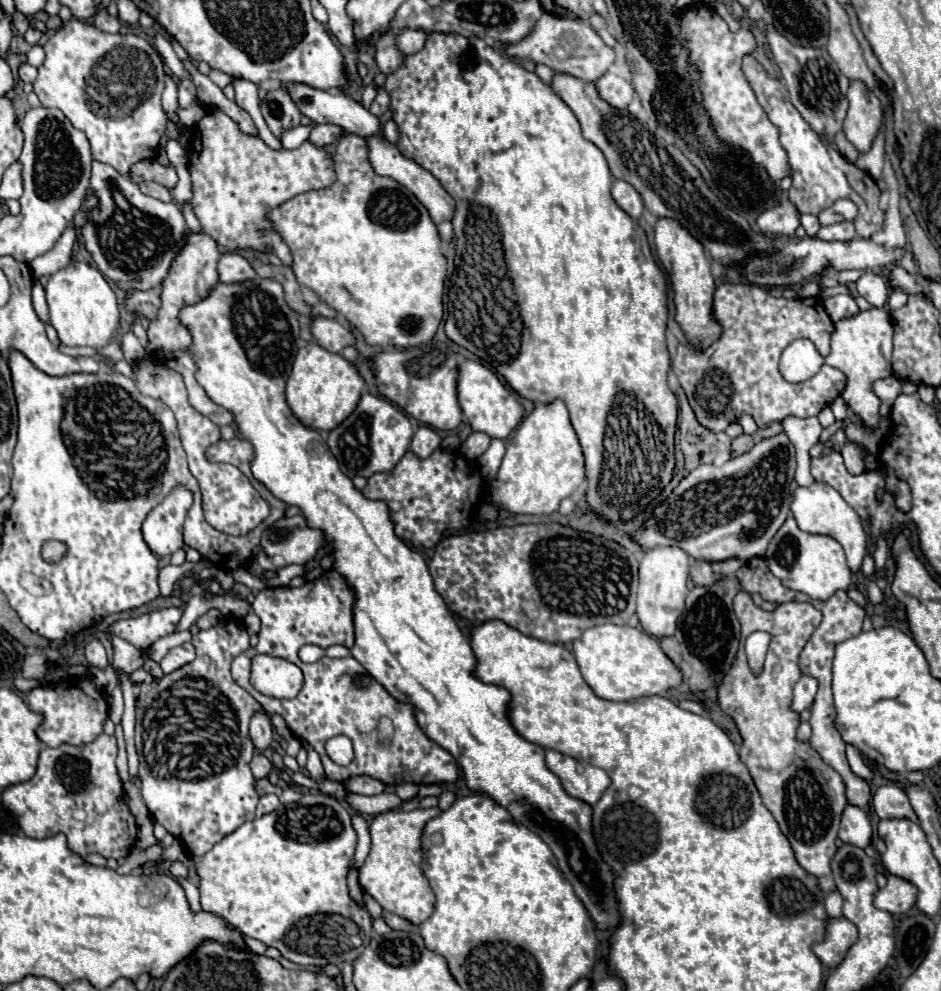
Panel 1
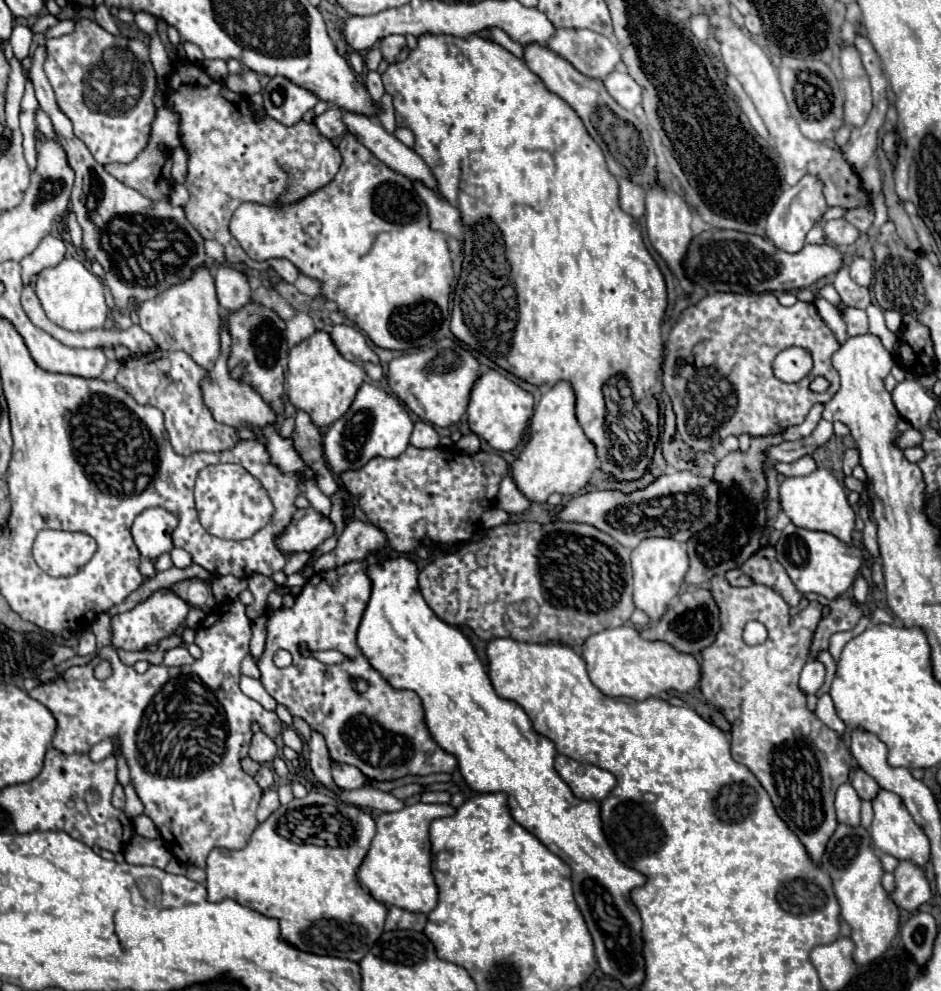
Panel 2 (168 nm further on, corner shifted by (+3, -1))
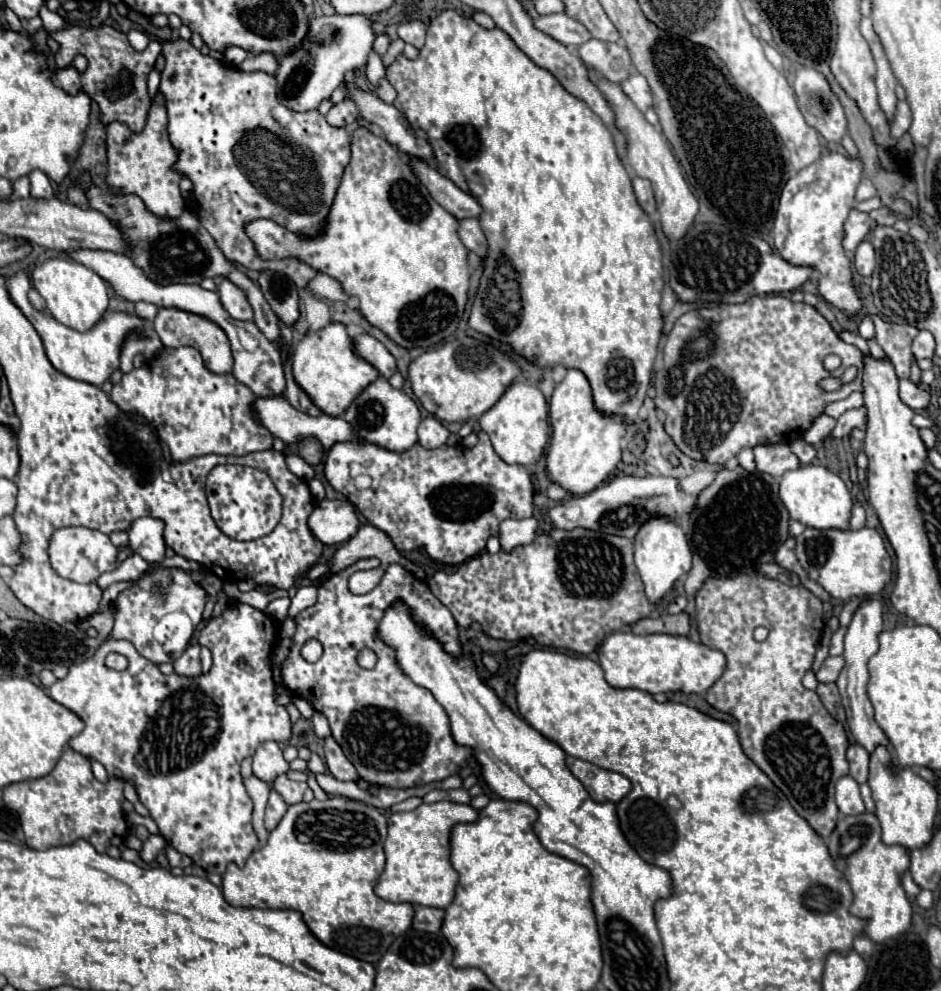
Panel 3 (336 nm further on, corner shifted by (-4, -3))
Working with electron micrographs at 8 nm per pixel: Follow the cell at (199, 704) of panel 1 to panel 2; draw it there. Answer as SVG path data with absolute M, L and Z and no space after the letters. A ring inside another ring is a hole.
M228 601L220 603L198 625L194 643L202 649L202 657L192 665L152 665L146 673L140 675L134 671L134 667L124 665L116 649L108 645L98 649L90 663L80 667L74 665L58 679L42 683L30 691L30 695L46 705L58 721L58 729L52 739L54 749L62 753L88 753L94 743L104 739L120 741L120 755L130 767L130 783L144 803L144 815L154 821L166 847L184 865L196 865L204 869L206 857L212 849L242 849L258 825L256 807L262 789L240 769L240 759L248 755L254 721L258 721L261 730L273 740L282 731L282 721L274 711L266 711L258 701L246 697L238 687L242 677L240 663L248 655L250 637L252 621L246 615L246 607L240 601ZM100 659L108 659L112 663L112 675L104 681L96 679L92 673Z

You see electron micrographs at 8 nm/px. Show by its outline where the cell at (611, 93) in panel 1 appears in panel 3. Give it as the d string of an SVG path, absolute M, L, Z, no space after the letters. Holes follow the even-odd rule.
M633 73L629 75L623 83L621 83L621 91L633 101L633 105L639 109L639 111L647 111L653 103L653 97L651 97L651 89L647 85L647 79L639 73Z

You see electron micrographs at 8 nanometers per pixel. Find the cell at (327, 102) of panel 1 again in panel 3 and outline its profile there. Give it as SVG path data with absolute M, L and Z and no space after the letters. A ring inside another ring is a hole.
M409 157L407 165L413 169L417 179L427 187L431 197L441 207L445 207L451 215L455 215L459 219L461 217L479 217L481 207L479 207L479 203L475 203L475 197L461 191L451 179L441 175L433 165L429 165L417 157Z

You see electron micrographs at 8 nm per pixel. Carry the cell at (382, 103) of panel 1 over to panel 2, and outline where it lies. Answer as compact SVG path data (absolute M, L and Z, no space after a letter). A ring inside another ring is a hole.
M368 71L366 89L368 89L368 93L372 95L374 101L380 101L380 97L384 95L384 85L382 85L382 79L380 79L378 71Z

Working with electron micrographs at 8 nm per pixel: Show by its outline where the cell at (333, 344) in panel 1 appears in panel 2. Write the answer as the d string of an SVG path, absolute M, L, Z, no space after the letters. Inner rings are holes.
M334 325L330 329L330 337L336 343L338 351L348 359L358 365L362 363L378 363L378 355L370 349L364 333L350 325Z

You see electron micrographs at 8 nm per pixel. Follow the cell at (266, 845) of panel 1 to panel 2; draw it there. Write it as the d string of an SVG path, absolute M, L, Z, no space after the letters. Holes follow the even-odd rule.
M310 791L304 799L280 805L256 827L244 849L212 849L206 865L208 901L236 899L278 919L282 939L294 947L360 961L384 931L388 913L386 905L366 893L356 877L374 835L376 823L368 811L342 803L330 793Z

